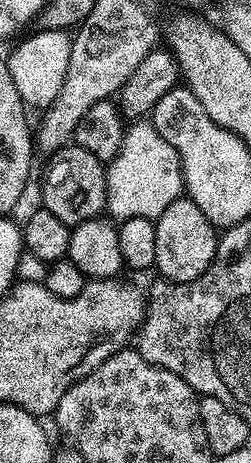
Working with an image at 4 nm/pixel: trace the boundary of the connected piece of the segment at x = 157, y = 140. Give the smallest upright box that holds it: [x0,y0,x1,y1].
[107,121,187,221]

